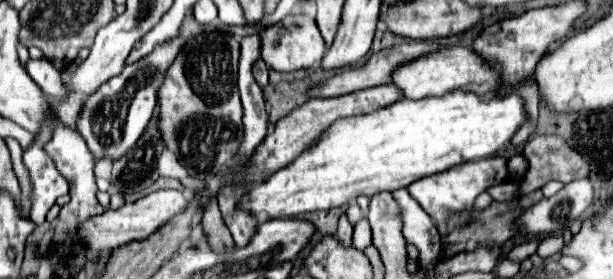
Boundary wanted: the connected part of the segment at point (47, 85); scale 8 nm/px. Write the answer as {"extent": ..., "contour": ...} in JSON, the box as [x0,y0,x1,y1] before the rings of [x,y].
{"extent":[26,60,66,100],"contour":[[[30,60],[26,72],[42,88],[44,94],[54,96],[54,100],[62,100],[62,96],[66,96],[66,84],[62,84],[62,74],[48,60]]]}

